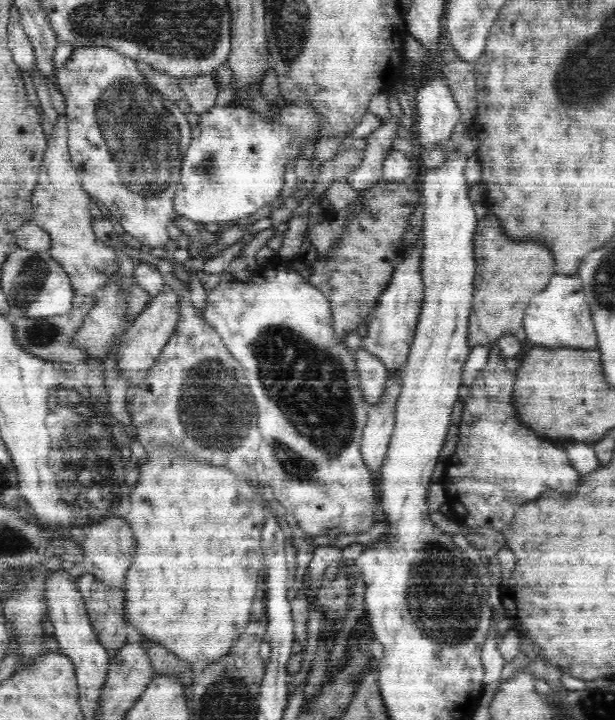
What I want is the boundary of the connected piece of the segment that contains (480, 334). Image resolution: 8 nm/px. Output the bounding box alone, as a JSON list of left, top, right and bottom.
[468,214,554,349]

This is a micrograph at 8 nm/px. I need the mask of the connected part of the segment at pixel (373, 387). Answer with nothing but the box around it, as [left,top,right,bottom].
[352,349,388,405]

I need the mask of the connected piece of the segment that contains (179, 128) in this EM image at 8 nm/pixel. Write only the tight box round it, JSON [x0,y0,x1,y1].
[56,47,192,249]

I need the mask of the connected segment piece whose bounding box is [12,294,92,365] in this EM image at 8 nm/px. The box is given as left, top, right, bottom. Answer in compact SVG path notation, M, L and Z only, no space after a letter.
M75 294L72 298L72 308L67 314L47 318L24 318L21 316L21 318L13 320L13 340L16 340L16 344L25 352L38 358L59 364L69 362L73 365L79 365L83 358L80 356L79 350L69 344L69 340L76 334L76 326L80 326L80 322L84 322L84 314L88 314L88 306L92 306L92 298Z

